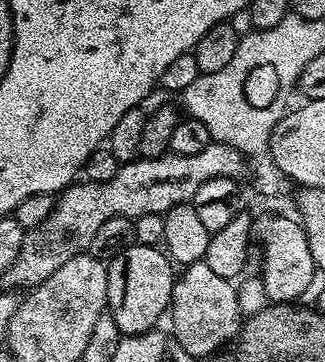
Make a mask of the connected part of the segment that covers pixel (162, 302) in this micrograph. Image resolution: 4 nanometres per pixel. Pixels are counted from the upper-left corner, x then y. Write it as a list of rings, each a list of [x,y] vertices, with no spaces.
[[[135,242],[109,260],[106,272],[106,306],[112,321],[116,321],[116,329],[120,329],[123,336],[155,330],[161,324],[158,322],[161,319],[163,322],[164,316],[170,310],[170,298],[176,278],[175,264],[171,263],[165,250]]]

